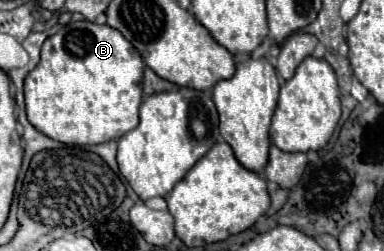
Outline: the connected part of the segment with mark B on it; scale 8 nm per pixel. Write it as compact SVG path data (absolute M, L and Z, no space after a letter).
M71 21L41 47L41 61L25 77L29 123L65 145L99 145L137 127L145 63L137 49L109 25Z

